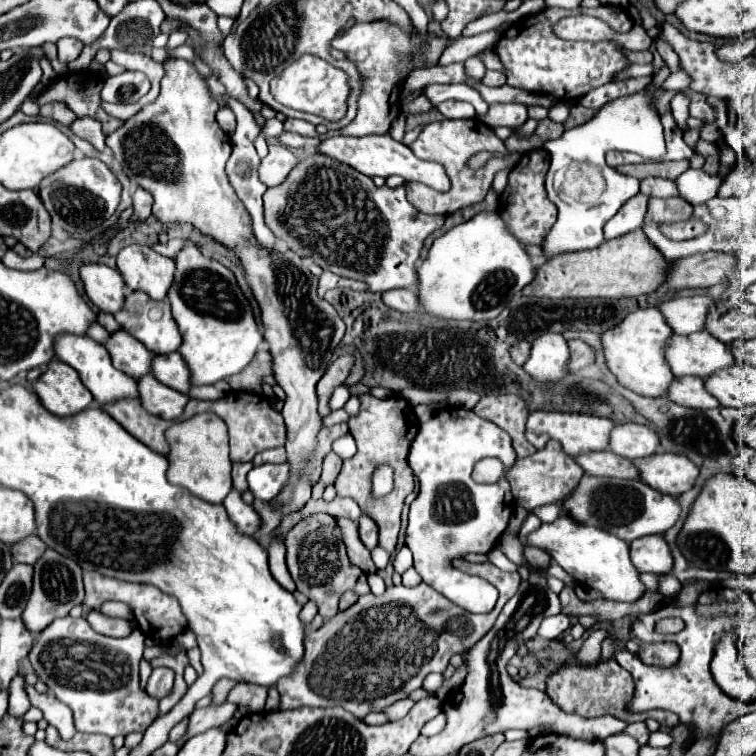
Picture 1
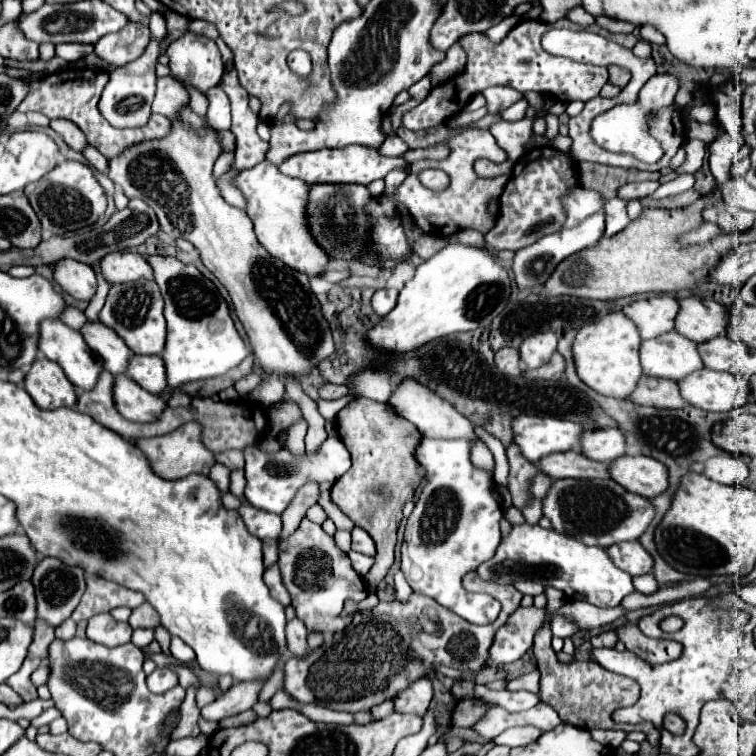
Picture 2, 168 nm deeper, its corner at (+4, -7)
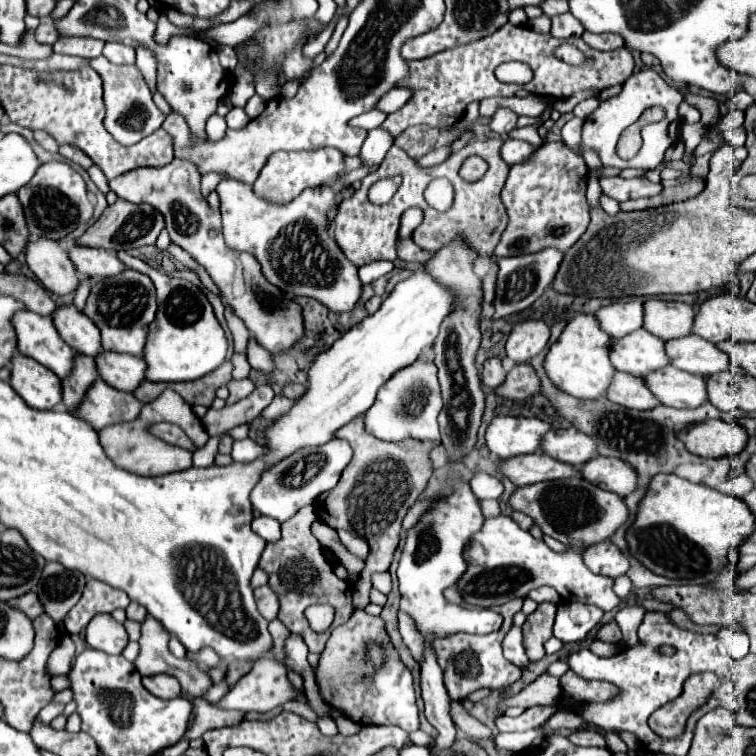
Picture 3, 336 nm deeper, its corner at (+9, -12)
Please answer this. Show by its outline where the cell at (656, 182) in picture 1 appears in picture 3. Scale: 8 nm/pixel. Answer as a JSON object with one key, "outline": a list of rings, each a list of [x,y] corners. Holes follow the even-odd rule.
{"outline":[[[620,176],[614,178],[602,178],[600,180],[602,192],[610,198],[624,202],[630,198],[642,198],[642,196],[656,196],[662,190],[662,184],[652,184],[648,180],[626,180]]]}

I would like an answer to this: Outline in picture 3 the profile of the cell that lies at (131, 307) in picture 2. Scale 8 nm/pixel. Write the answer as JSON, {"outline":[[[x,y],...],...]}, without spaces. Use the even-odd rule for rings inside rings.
{"outline":[[[126,270],[110,278],[98,278],[82,312],[98,326],[104,350],[142,356],[146,326],[154,320],[156,314],[156,288],[146,274],[136,270]]]}

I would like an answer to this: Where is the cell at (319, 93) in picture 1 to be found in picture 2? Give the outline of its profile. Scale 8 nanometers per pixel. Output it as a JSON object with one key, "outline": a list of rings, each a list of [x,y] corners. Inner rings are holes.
{"outline":[[[293,51],[293,53],[289,55],[289,59],[287,59],[287,65],[289,65],[289,69],[291,69],[297,77],[301,77],[301,79],[309,77],[311,71],[313,71],[313,67],[311,67],[311,57],[309,57],[305,51]]]}

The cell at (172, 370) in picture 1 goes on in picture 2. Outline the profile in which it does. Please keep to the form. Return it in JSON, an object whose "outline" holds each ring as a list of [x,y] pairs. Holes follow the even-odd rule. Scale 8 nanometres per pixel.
{"outline":[[[135,355],[131,359],[131,367],[127,369],[127,375],[135,379],[141,387],[147,391],[161,395],[167,389],[167,377],[165,377],[165,363],[161,357],[143,357]]]}

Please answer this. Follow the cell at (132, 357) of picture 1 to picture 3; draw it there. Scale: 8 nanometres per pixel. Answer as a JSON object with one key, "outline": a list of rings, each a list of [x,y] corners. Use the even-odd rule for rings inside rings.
{"outline":[[[74,304],[60,306],[52,314],[52,322],[66,344],[70,344],[72,350],[86,354],[86,356],[98,356],[100,352],[100,332],[90,322],[90,318],[84,312],[78,312]]]}

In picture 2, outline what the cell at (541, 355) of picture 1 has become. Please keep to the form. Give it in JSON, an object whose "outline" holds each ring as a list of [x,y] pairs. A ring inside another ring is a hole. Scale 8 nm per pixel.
{"outline":[[[539,333],[539,335],[531,335],[527,337],[521,347],[521,361],[525,369],[537,369],[543,363],[547,363],[551,359],[551,355],[557,351],[557,335],[555,333]]]}

